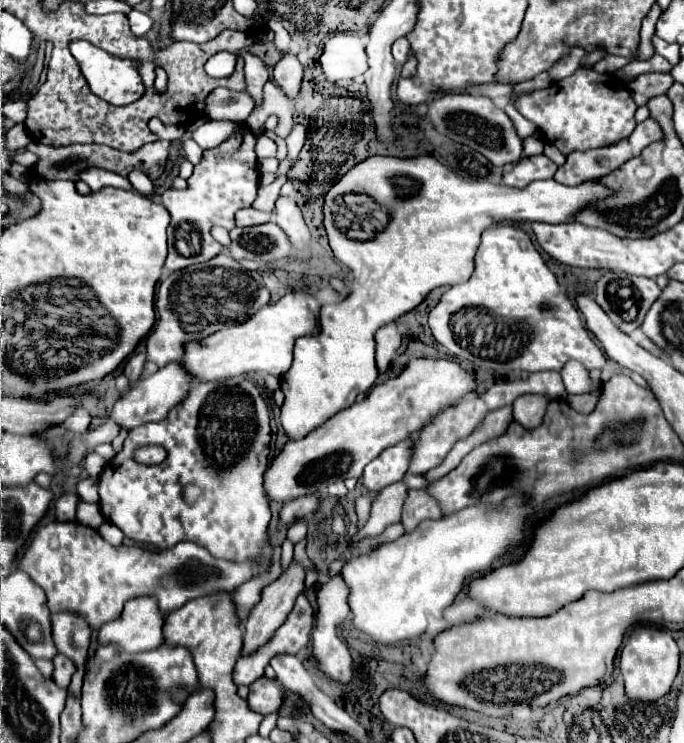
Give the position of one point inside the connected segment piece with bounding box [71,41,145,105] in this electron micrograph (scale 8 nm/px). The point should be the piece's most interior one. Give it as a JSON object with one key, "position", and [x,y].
{"position":[115,79]}

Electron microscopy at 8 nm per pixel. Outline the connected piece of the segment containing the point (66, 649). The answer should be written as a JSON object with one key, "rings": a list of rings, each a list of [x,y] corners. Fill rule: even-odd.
{"rings":[[[57,613],[51,615],[51,635],[59,653],[67,653],[67,657],[73,657],[73,661],[77,661],[77,673],[73,675],[73,681],[81,683],[85,673],[87,647],[91,641],[89,625],[85,625],[83,617],[77,617],[73,613]]]}

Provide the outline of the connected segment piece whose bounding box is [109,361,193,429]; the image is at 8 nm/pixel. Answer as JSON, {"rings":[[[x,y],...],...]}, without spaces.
{"rings":[[[173,361],[165,367],[161,367],[155,375],[149,375],[147,379],[137,383],[131,391],[123,393],[115,401],[109,419],[113,423],[117,423],[121,429],[133,429],[133,427],[139,427],[139,425],[149,423],[149,421],[161,421],[167,417],[169,409],[173,405],[177,405],[177,401],[185,399],[185,393],[189,393],[191,383],[193,383],[193,379],[185,373],[185,369],[181,369],[181,365],[177,361]]]}

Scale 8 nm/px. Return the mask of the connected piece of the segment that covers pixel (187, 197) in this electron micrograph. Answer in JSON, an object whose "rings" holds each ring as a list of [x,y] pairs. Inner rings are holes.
{"rings":[[[239,125],[237,129],[217,147],[205,149],[201,161],[195,165],[193,175],[187,179],[185,189],[165,189],[161,195],[151,195],[151,201],[161,201],[165,209],[171,213],[171,225],[167,229],[169,235],[169,255],[165,261],[165,271],[177,271],[195,263],[205,263],[221,253],[221,245],[211,237],[211,229],[215,225],[221,225],[225,229],[235,227],[235,213],[243,207],[251,207],[257,189],[259,189],[259,159],[255,153],[257,137],[247,129],[247,125]],[[181,223],[191,223],[197,233],[201,235],[201,251],[193,257],[183,257],[175,249],[175,231]]]}

